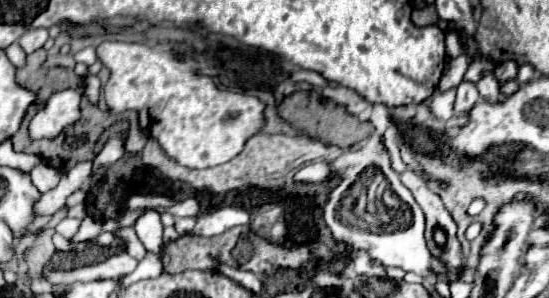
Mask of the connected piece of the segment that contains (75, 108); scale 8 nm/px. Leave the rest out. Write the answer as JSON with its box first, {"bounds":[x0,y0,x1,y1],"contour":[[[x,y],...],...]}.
{"bounds":[29,88,81,138],"contour":[[[71,88],[53,92],[49,100],[43,104],[43,108],[39,108],[37,114],[31,118],[29,138],[57,138],[65,128],[73,126],[81,118],[79,102],[81,96]]]}

